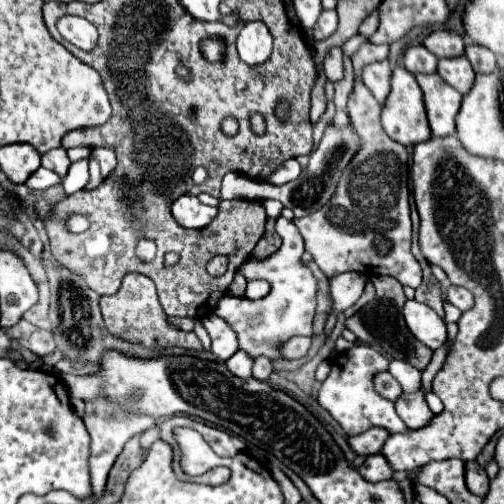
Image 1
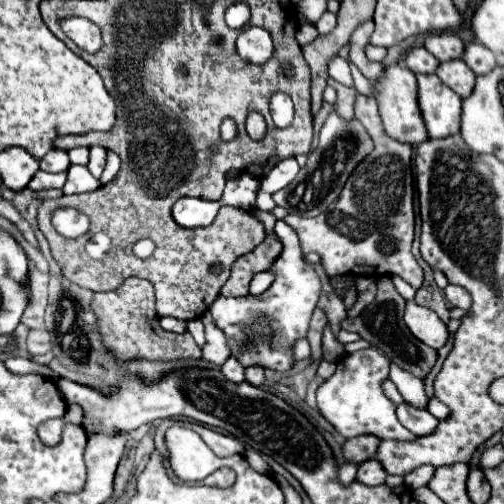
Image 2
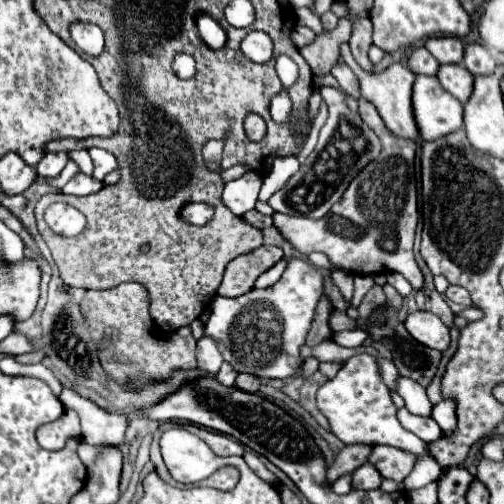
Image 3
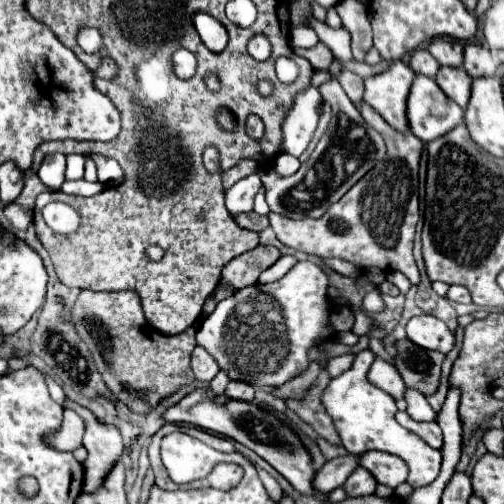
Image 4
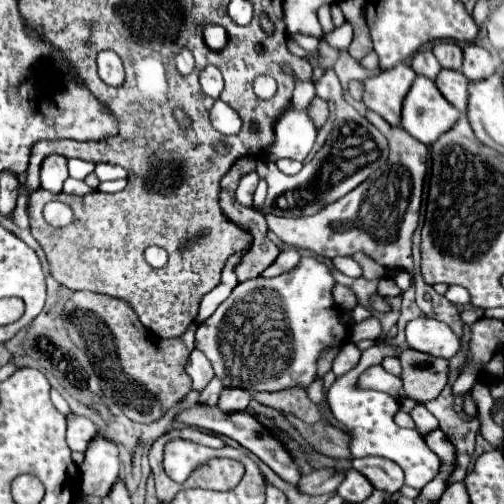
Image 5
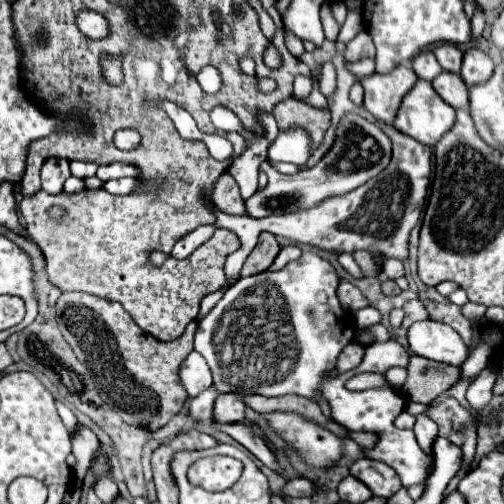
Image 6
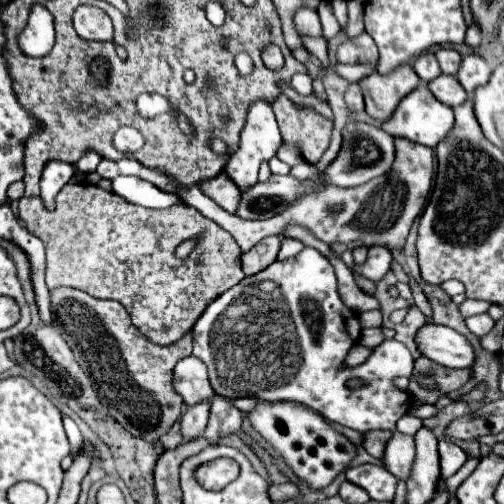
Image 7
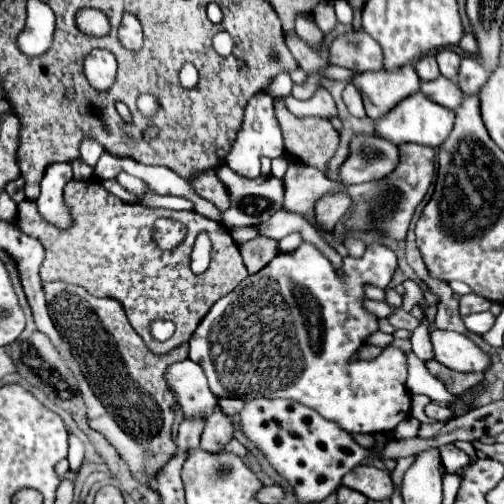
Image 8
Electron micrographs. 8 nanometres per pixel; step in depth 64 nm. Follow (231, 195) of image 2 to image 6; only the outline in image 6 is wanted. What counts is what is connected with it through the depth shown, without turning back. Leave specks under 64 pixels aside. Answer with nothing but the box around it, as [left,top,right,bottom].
[228,112,278,201]

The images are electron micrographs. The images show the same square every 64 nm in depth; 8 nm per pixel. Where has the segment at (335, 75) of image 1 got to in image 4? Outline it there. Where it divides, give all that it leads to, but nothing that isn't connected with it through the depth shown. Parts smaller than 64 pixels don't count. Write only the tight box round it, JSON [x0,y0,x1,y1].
[336,70,364,106]

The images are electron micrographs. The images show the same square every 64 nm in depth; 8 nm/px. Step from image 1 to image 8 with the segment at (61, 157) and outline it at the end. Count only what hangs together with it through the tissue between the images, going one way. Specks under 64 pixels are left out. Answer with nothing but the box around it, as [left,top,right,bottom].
[36,164,72,228]

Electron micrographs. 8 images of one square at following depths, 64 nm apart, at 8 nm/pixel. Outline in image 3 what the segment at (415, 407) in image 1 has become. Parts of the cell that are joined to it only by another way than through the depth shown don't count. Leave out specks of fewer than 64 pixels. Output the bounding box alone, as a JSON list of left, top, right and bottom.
[398,408,442,442]

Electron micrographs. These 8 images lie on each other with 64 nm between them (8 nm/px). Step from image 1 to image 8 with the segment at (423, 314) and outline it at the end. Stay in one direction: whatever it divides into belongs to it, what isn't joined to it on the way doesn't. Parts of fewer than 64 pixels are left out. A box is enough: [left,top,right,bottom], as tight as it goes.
[430,330,490,372]

